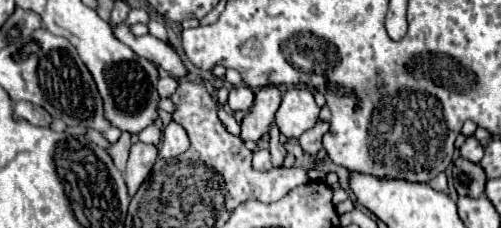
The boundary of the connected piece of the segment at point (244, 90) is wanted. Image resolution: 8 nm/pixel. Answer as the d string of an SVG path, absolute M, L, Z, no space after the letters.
M232 87L228 95L228 105L232 111L248 111L254 103L254 93L248 87Z

